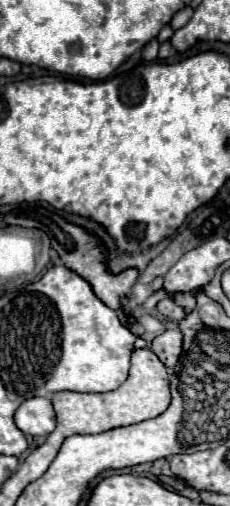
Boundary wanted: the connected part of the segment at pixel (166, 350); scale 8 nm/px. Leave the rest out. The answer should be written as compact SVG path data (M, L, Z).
M165 330L151 342L151 350L167 368L175 368L183 352L183 334L179 330Z

